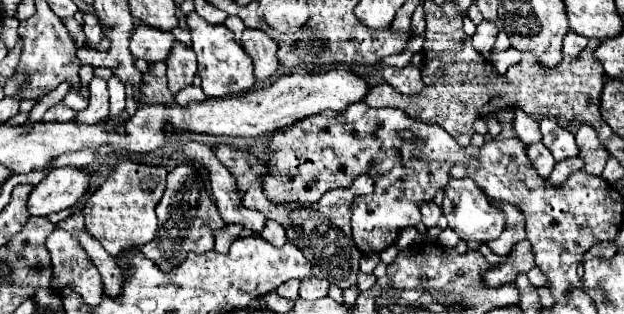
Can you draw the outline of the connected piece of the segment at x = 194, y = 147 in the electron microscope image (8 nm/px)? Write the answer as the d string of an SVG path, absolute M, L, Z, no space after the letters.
M194 141L182 143L182 147L184 147L184 153L188 157L196 159L198 163L202 163L208 169L210 183L212 183L212 195L216 199L216 207L218 207L224 223L226 225L238 223L238 225L254 231L254 233L260 233L266 217L258 211L244 207L234 175L218 161L218 157L206 145L200 145Z

